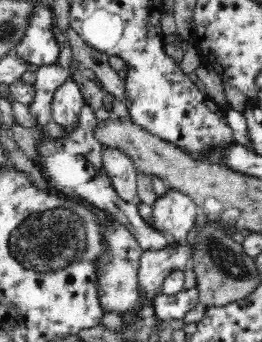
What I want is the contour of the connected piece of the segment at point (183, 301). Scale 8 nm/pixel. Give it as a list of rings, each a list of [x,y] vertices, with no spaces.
[[[198,285],[184,287],[172,295],[159,293],[155,299],[155,316],[166,324],[170,319],[183,319],[200,302]]]

